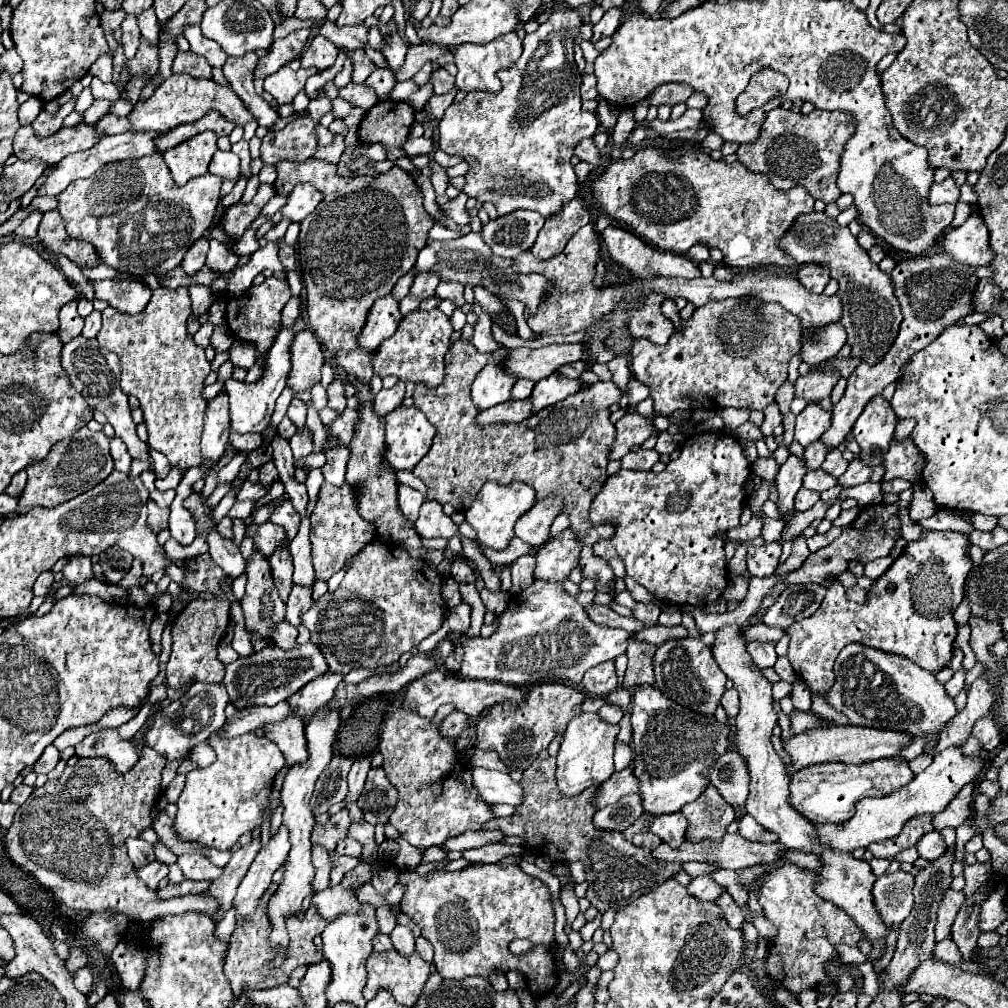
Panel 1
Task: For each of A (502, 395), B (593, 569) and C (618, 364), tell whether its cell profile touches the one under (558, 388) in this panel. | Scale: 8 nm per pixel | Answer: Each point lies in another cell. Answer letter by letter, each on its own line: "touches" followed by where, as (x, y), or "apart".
A: apart
B: touches (557, 401)
C: apart

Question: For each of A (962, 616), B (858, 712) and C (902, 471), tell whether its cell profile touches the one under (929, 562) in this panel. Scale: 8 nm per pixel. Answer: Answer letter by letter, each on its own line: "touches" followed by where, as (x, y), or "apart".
A: touches (955, 610)
B: touches (877, 649)
C: apart

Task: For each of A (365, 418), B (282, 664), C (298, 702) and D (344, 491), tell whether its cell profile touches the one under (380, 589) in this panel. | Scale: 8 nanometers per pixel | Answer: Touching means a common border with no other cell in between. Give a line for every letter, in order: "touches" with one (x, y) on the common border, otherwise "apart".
A: touches (405, 549)
B: touches (321, 653)
C: touches (336, 673)
D: touches (362, 549)

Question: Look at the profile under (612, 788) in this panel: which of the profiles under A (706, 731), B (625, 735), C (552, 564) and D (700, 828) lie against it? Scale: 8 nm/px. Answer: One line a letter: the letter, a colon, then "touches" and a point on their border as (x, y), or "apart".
A: touches (636, 777)
B: apart
C: apart
D: apart

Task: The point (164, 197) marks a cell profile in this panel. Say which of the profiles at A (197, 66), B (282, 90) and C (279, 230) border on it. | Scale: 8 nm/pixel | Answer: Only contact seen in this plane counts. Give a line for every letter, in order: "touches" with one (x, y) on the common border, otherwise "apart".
A: apart
B: apart
C: apart

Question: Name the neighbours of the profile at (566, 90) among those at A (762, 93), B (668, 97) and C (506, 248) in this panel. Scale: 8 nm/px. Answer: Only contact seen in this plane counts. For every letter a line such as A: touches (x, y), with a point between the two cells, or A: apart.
A: apart
B: apart
C: touches (525, 209)

